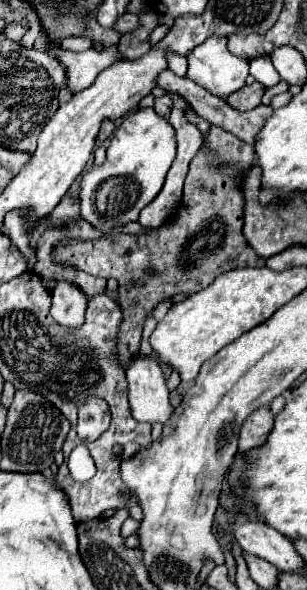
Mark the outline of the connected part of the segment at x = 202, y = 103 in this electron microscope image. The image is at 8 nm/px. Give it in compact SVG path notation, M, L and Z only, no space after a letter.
M162 70L162 72L158 74L156 86L158 86L158 88L164 88L166 92L174 92L174 94L182 96L182 98L192 106L192 110L194 110L198 116L202 116L202 118L208 120L210 124L222 126L224 130L236 134L240 140L244 140L244 142L248 142L248 144L252 144L252 140L256 138L256 132L264 126L264 122L268 120L268 116L272 116L272 106L262 106L262 104L260 104L258 108L250 110L250 112L240 112L240 110L228 106L222 98L218 98L218 96L206 92L204 88L200 88L200 86L198 86L196 82L192 82L190 78L186 78L186 76L180 78L180 76L176 76L174 72L170 72L170 70Z

